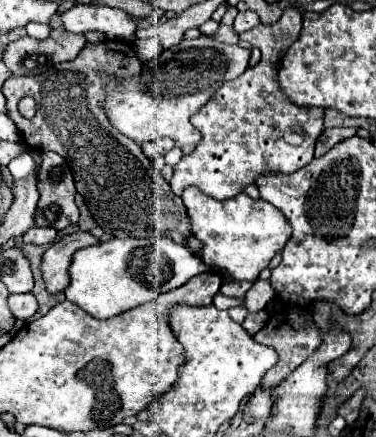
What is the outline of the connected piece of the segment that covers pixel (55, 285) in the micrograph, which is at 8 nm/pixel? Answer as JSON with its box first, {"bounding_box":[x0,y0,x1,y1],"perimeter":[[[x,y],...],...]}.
{"bounding_box":[42,233,100,293],"perimeter":[[[72,233],[60,241],[56,241],[42,257],[42,277],[50,293],[60,293],[68,287],[68,267],[72,265],[74,251],[82,247],[90,247],[100,243],[92,233]]]}

